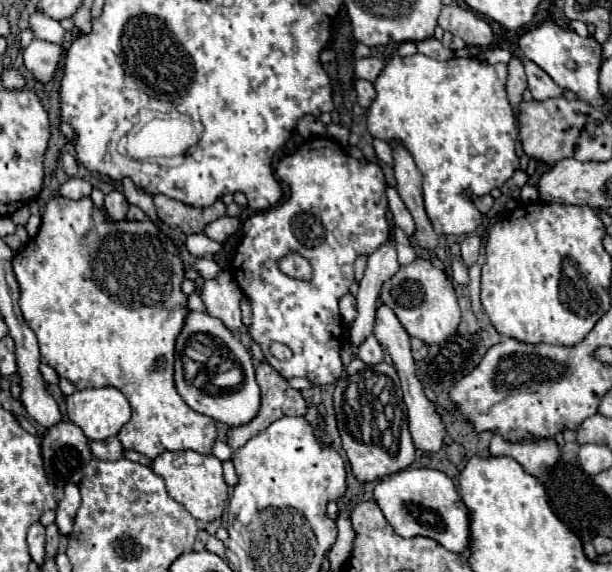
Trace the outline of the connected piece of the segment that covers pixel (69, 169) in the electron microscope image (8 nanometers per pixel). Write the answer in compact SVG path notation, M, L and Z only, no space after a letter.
M64 153L62 155L61 160L62 160L63 168L64 168L64 171L66 172L66 174L69 177L76 176L76 174L78 172L78 167L79 167L79 163L76 160L76 158L72 155L70 155L69 153Z

